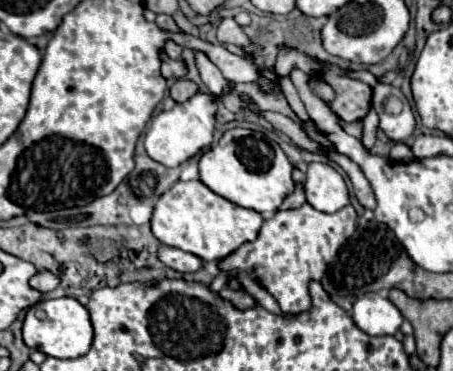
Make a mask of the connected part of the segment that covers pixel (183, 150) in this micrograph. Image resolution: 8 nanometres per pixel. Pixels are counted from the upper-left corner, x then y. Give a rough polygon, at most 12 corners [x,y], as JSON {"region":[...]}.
{"region":[[217,96],[159,112],[147,154],[175,168],[213,142]]}

